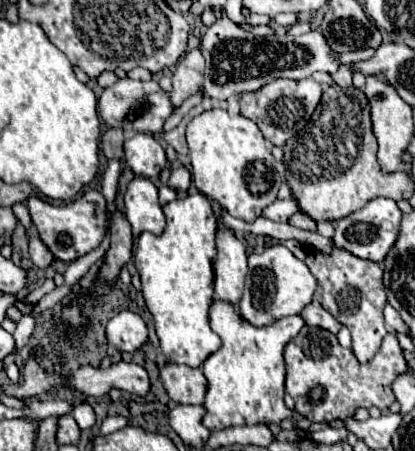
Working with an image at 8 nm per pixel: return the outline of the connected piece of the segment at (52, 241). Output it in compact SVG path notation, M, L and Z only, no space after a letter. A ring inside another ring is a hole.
M87 188L81 198L67 202L67 204L51 204L51 202L45 202L37 196L31 196L27 200L27 206L29 206L31 220L41 236L41 240L51 250L51 254L59 260L73 262L73 260L85 256L87 252L91 252L93 248L97 248L103 240L103 226L107 220L107 208L105 208L103 194L95 188Z

